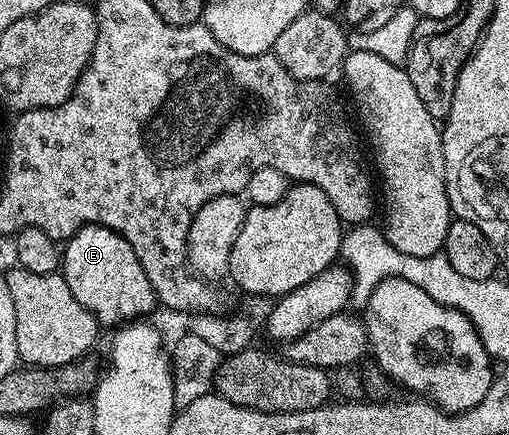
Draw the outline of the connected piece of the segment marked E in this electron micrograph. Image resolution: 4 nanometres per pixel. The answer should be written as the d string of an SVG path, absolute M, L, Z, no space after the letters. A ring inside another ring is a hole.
M91 223L78 229L78 233L71 235L63 244L62 274L66 285L70 285L70 293L78 297L78 305L86 305L96 322L105 328L116 329L121 325L143 320L152 310L157 310L158 300L150 285L150 277L146 277L142 261L138 261L134 249L130 249L130 241L126 241L126 237L114 233L114 229L104 227L100 223Z

